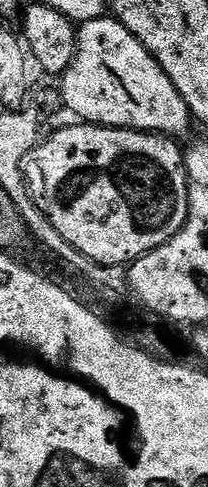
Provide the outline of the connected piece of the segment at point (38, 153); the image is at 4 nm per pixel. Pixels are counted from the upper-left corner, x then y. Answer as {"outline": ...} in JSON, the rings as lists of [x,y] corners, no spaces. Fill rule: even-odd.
{"outline":[[[73,124],[67,129],[56,130],[47,141],[45,138],[35,145],[22,165],[26,172],[26,185],[30,188],[30,198],[34,200],[36,208],[50,220],[52,227],[56,227],[56,231],[60,231],[64,240],[72,243],[72,247],[76,247],[76,251],[88,255],[88,259],[101,265],[126,267],[139,261],[144,255],[156,251],[161,245],[168,244],[182,230],[190,214],[190,183],[186,180],[183,146],[178,146],[179,142],[175,138],[167,137],[165,133],[145,133],[139,129],[110,129],[106,125]]]}

